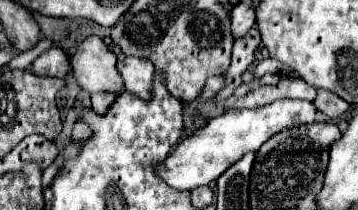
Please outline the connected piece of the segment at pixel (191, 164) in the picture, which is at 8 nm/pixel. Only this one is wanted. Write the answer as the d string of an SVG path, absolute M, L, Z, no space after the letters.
M278 99L258 109L228 111L220 117L210 119L206 127L180 141L178 147L160 165L156 165L156 173L178 191L192 191L200 185L208 185L210 181L216 181L230 165L242 159L242 155L246 155L248 151L258 151L272 135L280 133L282 129L290 129L300 123L314 123L316 111L318 109L314 107L314 103L300 99Z

